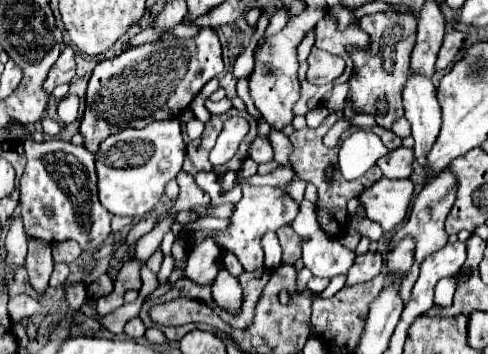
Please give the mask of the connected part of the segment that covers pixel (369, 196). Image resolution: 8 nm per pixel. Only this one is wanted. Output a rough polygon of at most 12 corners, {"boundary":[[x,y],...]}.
{"boundary":[[381,178],[359,194],[369,220],[391,232],[413,196],[411,180]]}

